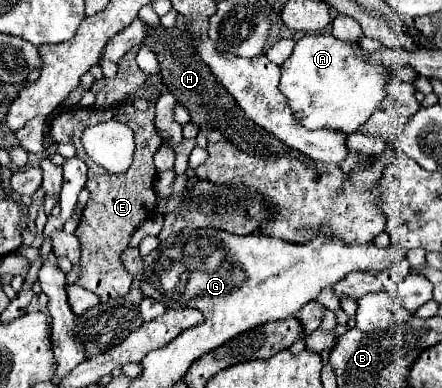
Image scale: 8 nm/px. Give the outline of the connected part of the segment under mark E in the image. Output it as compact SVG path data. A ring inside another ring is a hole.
M152 102L152 106L148 106L146 114L148 114L148 116L146 116L148 122L146 122L144 130L134 130L134 136L136 136L136 150L134 150L132 166L126 170L126 174L110 174L108 170L104 170L102 166L98 166L98 164L92 162L92 158L84 152L84 146L82 146L82 142L80 142L80 130L72 124L72 116L74 116L72 110L62 112L60 116L56 116L56 118L52 120L52 130L50 130L52 138L54 138L56 142L70 142L70 144L74 144L76 150L78 150L78 158L82 158L82 160L88 164L88 182L86 182L86 188L90 190L90 200L88 200L88 204L86 204L86 208L84 208L82 222L80 222L78 228L76 228L76 236L78 236L80 246L82 246L82 260L80 260L80 268L82 268L82 270L80 270L80 274L78 274L76 284L82 286L82 288L86 288L86 290L90 290L90 292L94 292L94 294L98 294L102 302L114 300L114 298L124 296L124 294L128 294L130 291L133 278L129 272L126 272L126 268L124 268L122 264L122 252L128 248L128 242L130 242L134 230L138 228L138 224L156 214L156 192L152 190L152 188L154 188L154 180L156 180L156 168L154 168L154 160L152 160L152 158L154 158L156 150L162 146L162 138L160 138L160 134L156 132L156 126L154 126L154 102Z

